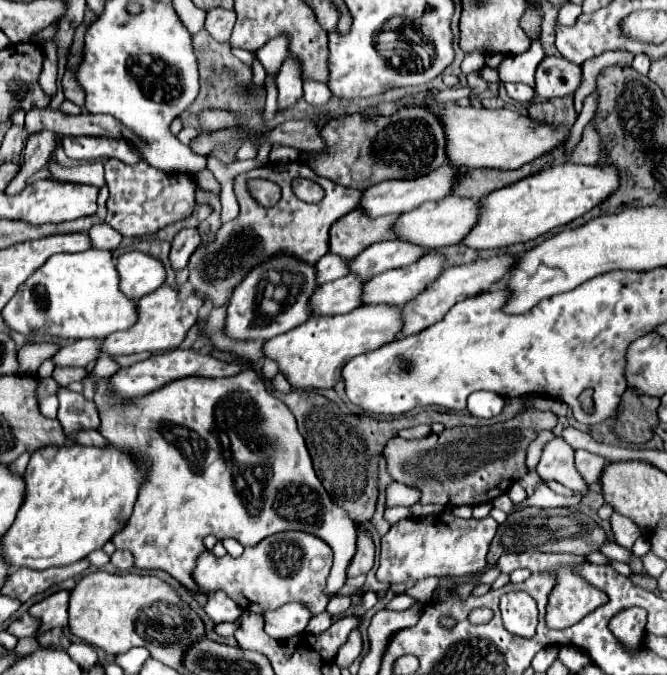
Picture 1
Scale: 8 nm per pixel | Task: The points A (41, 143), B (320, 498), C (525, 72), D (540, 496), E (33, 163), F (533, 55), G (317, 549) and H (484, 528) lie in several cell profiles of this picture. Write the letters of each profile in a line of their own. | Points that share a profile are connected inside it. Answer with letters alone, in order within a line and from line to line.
A E
B
C F
D
G
H

